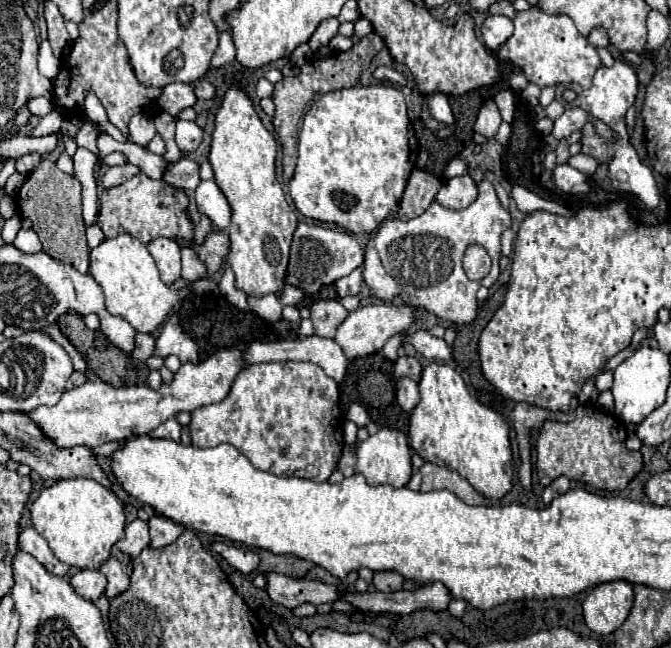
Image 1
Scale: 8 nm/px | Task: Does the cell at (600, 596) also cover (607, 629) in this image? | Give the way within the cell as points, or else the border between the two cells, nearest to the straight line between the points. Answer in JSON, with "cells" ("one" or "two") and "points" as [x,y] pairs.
{"cells":"one","points":[[594,623]]}

